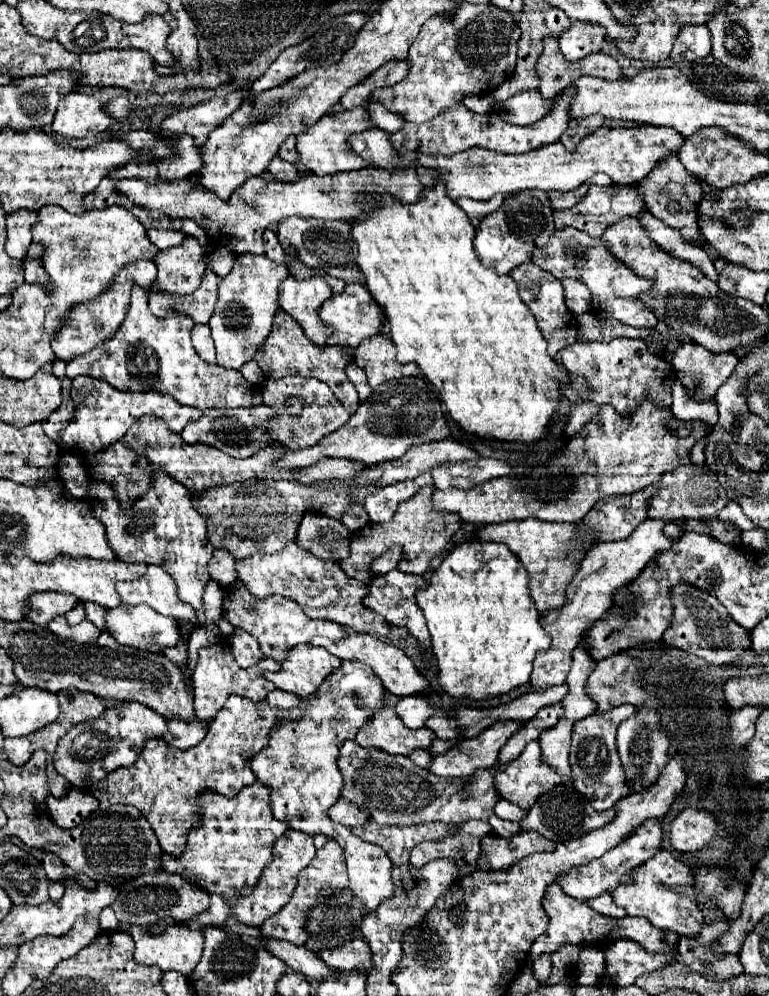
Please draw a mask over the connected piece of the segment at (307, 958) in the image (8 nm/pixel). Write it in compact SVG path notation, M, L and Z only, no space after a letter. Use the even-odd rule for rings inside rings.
M261 937L261 943L269 949L269 953L273 953L275 957L279 957L281 961L285 961L293 971L303 973L309 979L327 979L329 975L335 975L337 971L329 969L317 953L305 949L305 947L297 947L289 941L265 941Z

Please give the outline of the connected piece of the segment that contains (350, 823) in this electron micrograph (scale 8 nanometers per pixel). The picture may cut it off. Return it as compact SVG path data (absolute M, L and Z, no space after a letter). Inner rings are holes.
M339 797L337 803L329 809L329 817L335 823L341 823L345 827L355 827L355 825L365 825L369 821L369 813L359 809L355 803L347 801L345 797Z

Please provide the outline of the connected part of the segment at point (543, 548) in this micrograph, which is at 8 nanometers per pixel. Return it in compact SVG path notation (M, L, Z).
M523 519L509 523L491 523L475 531L479 541L495 541L513 549L515 557L521 559L525 571L529 573L529 595L539 613L557 609L565 603L565 589L571 583L581 559L581 539L577 527L571 523L547 523L539 519Z

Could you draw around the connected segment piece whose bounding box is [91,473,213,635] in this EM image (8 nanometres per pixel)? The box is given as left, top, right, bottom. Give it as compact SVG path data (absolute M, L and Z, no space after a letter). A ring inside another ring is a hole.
M157 473L151 483L151 489L141 499L137 499L127 511L115 499L111 485L91 481L91 493L97 497L97 501L91 501L93 513L105 525L109 545L119 555L119 559L125 563L161 565L173 577L177 585L177 597L195 609L195 619L181 621L181 629L191 635L193 629L203 627L203 591L211 579L207 573L207 563L213 555L213 545L207 539L205 519L191 507L189 491L181 483L173 481L169 475Z

